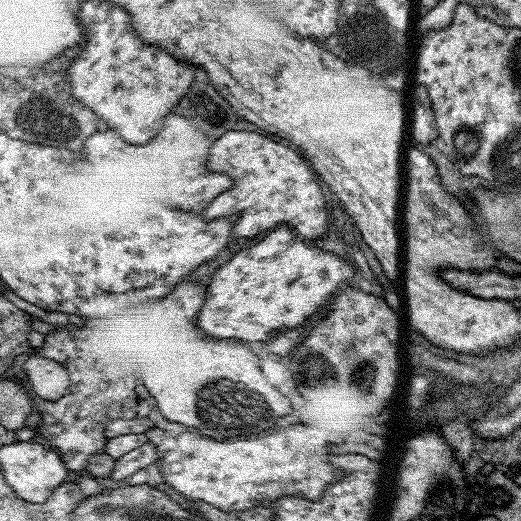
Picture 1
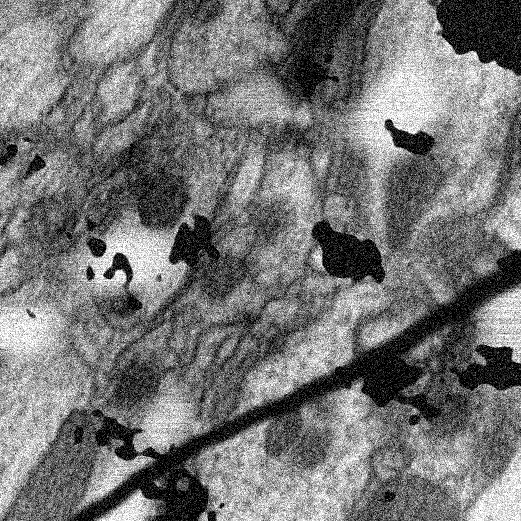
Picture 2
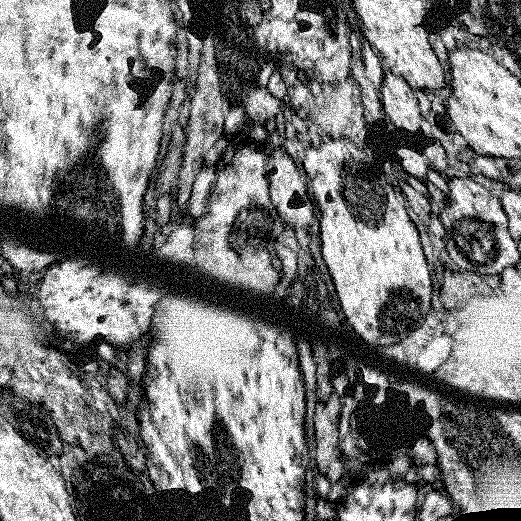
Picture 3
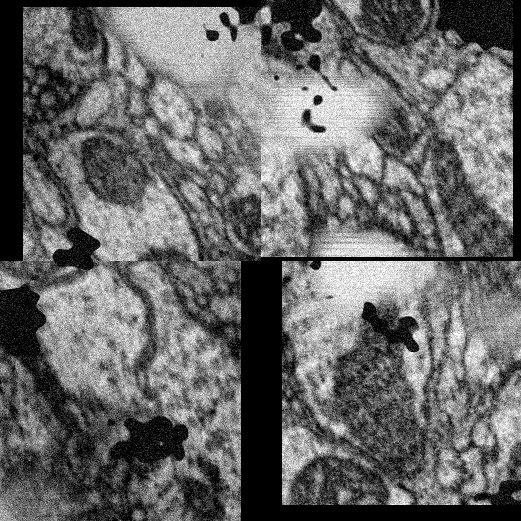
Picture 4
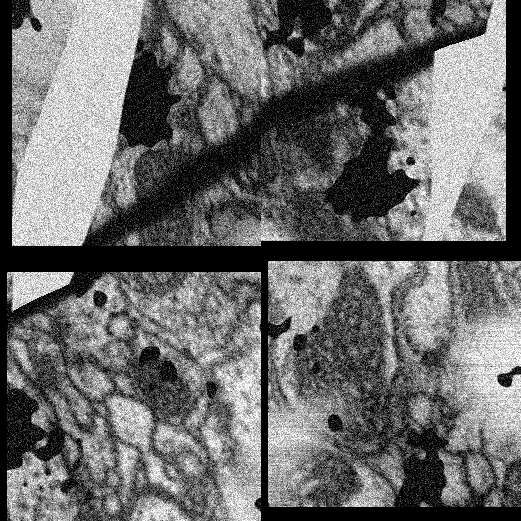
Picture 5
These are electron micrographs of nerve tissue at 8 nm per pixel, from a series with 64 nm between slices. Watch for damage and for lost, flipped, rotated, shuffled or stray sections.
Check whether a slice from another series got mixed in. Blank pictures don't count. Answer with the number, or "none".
1

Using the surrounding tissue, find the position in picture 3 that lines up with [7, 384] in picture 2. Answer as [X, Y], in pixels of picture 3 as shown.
[511, 382]

